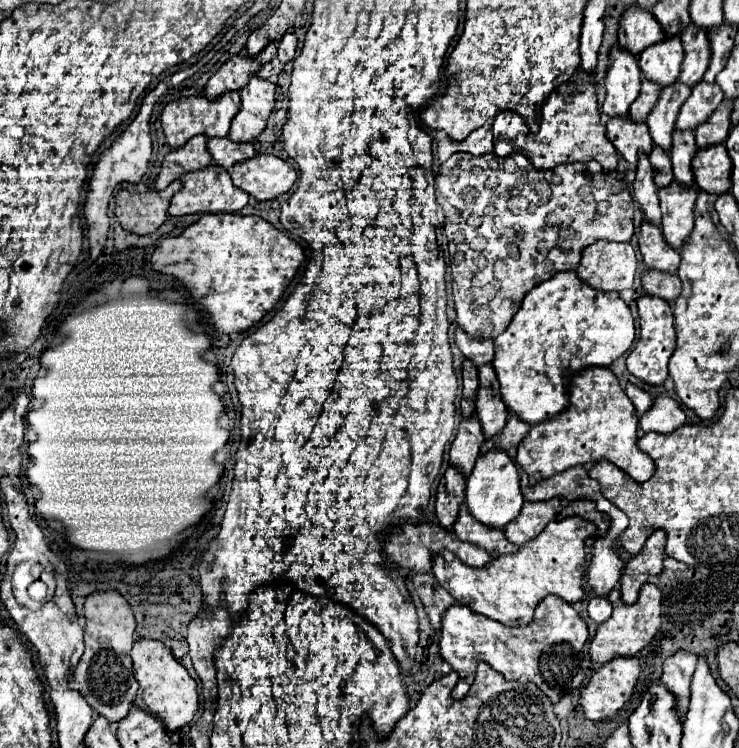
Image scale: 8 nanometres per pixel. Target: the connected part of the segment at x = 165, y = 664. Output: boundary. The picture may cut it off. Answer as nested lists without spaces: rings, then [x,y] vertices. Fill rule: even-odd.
[[[138,638],[130,652],[134,660],[134,676],[140,684],[136,694],[136,706],[142,710],[148,710],[152,716],[158,716],[166,730],[174,732],[188,724],[192,716],[198,710],[198,692],[196,692],[196,680],[190,676],[190,672],[174,658],[172,650],[166,648],[158,640],[150,638]]]

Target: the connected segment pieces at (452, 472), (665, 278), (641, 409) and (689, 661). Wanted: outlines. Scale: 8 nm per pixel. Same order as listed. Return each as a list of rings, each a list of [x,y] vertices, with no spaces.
[[[448,468],[436,490],[436,518],[442,528],[452,530],[464,502],[466,480],[456,468]]]
[[[644,272],[642,274],[644,292],[650,296],[658,296],[666,302],[674,302],[680,296],[680,278],[676,274],[662,272]]]
[[[626,384],[626,394],[628,398],[632,400],[632,404],[636,406],[636,412],[638,416],[642,416],[644,412],[648,412],[648,408],[652,406],[652,398],[638,386],[632,386],[632,384]]]
[[[678,650],[664,662],[664,674],[660,682],[668,688],[668,692],[676,698],[676,714],[678,720],[684,722],[684,712],[688,712],[688,692],[692,682],[692,672],[696,668],[698,658],[690,652]]]

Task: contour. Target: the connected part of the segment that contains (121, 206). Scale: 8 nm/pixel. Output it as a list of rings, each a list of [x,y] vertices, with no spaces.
[[[174,180],[164,190],[146,190],[144,194],[120,190],[116,196],[114,214],[124,230],[134,234],[152,234],[166,222],[170,198],[180,188],[182,182]]]

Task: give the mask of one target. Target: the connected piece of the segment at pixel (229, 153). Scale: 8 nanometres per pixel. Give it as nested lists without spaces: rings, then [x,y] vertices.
[[[228,136],[226,138],[210,138],[208,140],[208,152],[212,152],[214,162],[220,164],[222,168],[230,168],[236,162],[242,162],[242,160],[256,156],[252,142],[236,144]]]

